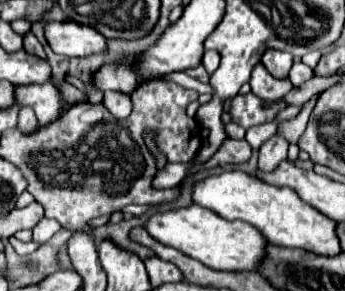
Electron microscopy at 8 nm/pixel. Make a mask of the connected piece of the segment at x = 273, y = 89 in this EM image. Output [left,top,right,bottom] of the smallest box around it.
[250,62,292,100]

